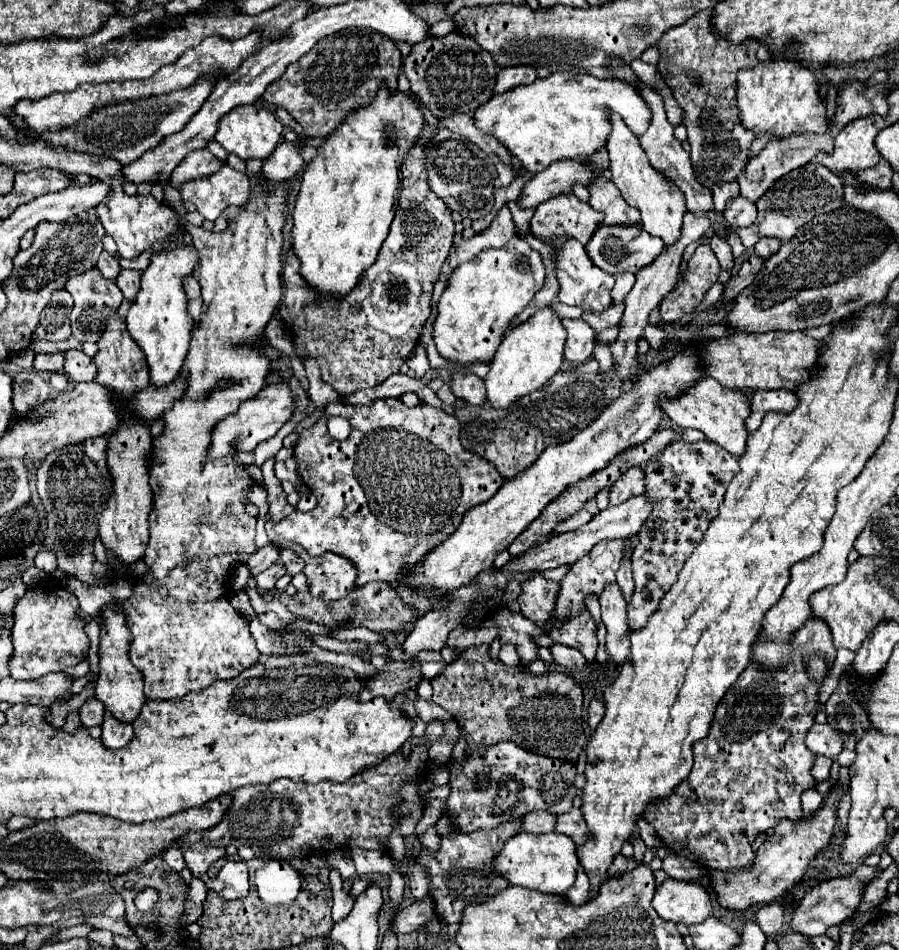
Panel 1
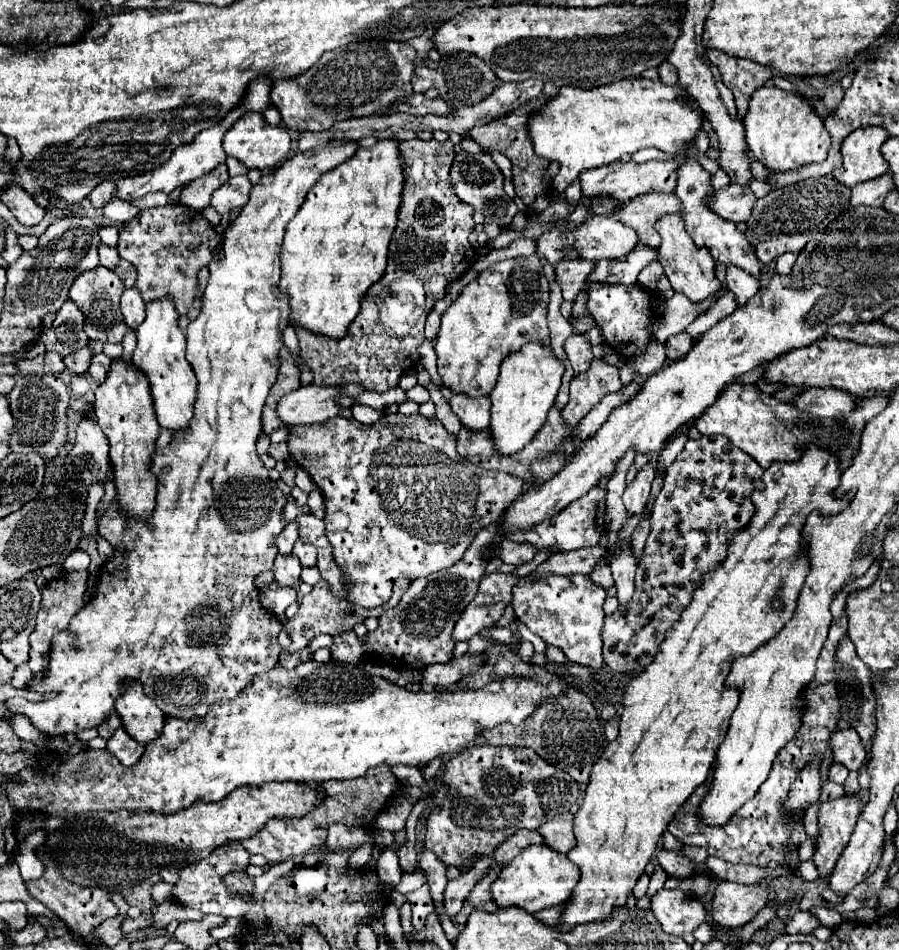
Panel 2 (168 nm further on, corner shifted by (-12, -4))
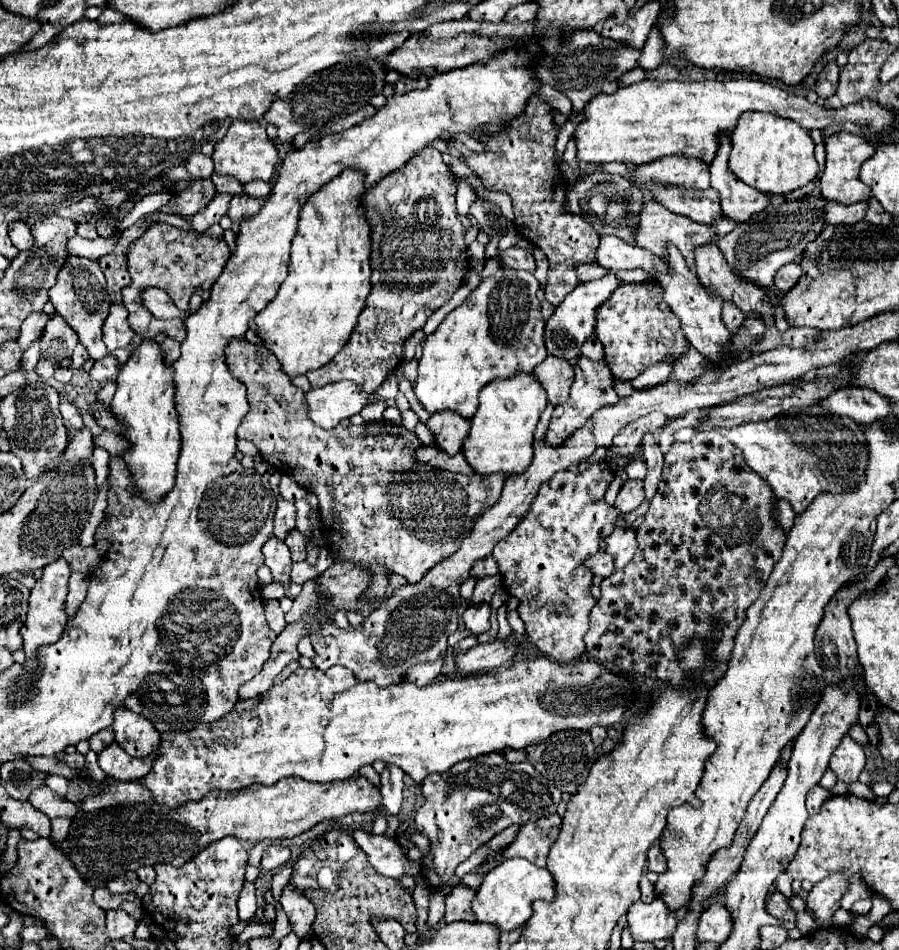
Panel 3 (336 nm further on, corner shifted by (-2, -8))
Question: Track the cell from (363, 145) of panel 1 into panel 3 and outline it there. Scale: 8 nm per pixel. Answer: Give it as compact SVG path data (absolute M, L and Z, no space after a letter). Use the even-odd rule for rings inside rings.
M345 170L341 176L333 178L315 196L307 200L307 204L301 210L299 232L291 246L289 274L281 284L277 296L255 316L257 336L265 342L271 354L277 356L283 372L289 374L291 378L317 370L325 366L329 360L333 360L333 356L349 340L357 324L357 318L365 308L365 298L371 292L369 284L371 236L369 236L369 224L361 208L361 198L365 192L361 176L363 174L355 170Z

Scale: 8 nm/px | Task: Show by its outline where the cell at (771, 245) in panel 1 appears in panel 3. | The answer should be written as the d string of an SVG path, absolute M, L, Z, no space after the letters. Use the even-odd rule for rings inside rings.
M795 262L785 264L775 274L775 288L779 292L787 292L793 286L793 282L797 282L799 278L801 278L801 266Z

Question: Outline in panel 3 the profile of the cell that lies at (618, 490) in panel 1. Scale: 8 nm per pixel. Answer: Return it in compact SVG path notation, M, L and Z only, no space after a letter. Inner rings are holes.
M627 480L627 482L621 486L619 494L617 494L615 508L625 514L625 512L635 510L643 500L645 500L643 480Z

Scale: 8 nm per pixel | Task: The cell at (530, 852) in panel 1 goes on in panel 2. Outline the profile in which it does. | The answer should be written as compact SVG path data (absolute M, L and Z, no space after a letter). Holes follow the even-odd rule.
M545 844L527 846L511 864L503 866L497 880L491 886L493 900L497 906L521 906L527 912L539 912L543 908L551 908L557 904L563 904L571 898L571 892L575 884L579 882L579 868L567 860L567 854L555 852L553 848L547 848Z

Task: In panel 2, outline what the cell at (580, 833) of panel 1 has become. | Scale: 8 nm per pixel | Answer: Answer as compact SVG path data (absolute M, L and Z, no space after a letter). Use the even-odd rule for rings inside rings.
M565 812L563 816L557 816L555 820L545 822L539 832L545 838L545 844L551 846L557 852L569 852L575 848L575 834L573 834L573 814Z

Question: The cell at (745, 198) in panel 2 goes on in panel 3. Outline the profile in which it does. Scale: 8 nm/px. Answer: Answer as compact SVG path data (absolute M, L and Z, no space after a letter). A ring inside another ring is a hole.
M647 184L647 190L653 194L653 200L661 202L667 210L687 216L699 224L713 224L721 216L721 206L717 202L717 192L693 190L693 188L669 188L665 184Z

